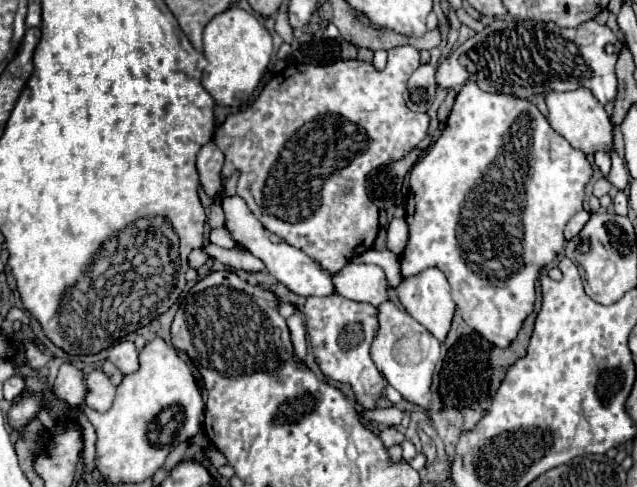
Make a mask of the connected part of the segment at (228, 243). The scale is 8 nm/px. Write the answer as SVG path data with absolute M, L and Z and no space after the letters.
M214 228L210 232L210 242L212 244L218 244L222 248L234 248L234 240L230 238L230 234L224 228Z

